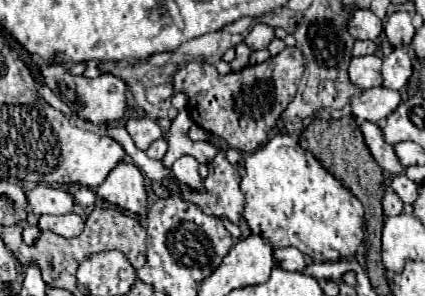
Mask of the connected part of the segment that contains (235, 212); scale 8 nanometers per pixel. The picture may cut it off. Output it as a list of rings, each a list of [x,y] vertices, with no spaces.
[[[219,151],[215,155],[215,159],[209,163],[209,175],[205,179],[201,179],[201,189],[195,191],[195,189],[189,189],[189,187],[183,187],[183,185],[177,185],[175,189],[167,189],[165,185],[161,183],[151,183],[151,191],[159,197],[159,199],[165,199],[165,197],[171,197],[171,195],[177,195],[181,197],[183,201],[189,201],[193,205],[197,205],[203,213],[209,213],[213,217],[225,217],[229,219],[231,223],[239,225],[239,219],[243,215],[243,207],[245,207],[245,195],[241,193],[241,169],[231,165],[225,157],[223,151]]]

